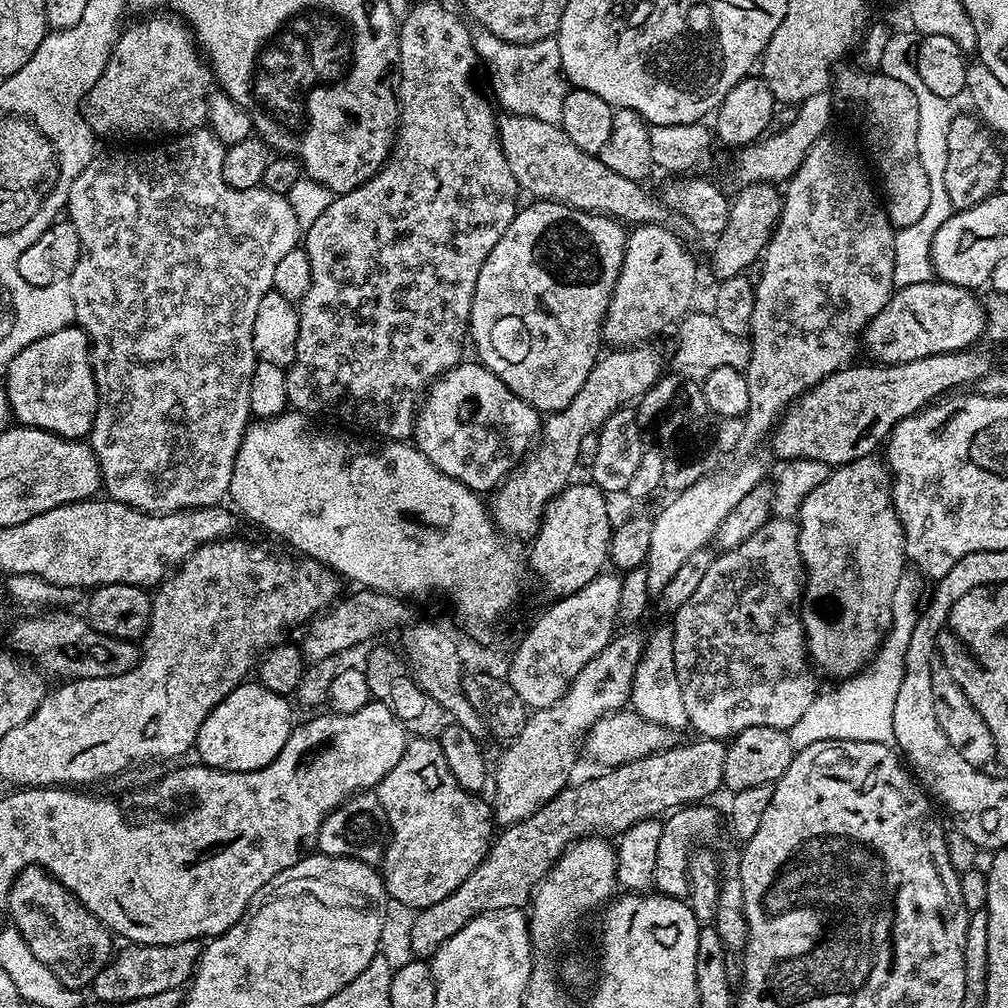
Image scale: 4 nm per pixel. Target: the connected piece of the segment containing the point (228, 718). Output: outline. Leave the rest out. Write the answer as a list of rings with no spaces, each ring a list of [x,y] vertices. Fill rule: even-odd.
[[[245,682],[239,684],[226,699],[222,702],[218,702],[218,706],[214,706],[214,710],[206,718],[206,722],[202,722],[202,730],[198,734],[194,748],[198,753],[200,751],[199,759],[203,761],[209,768],[217,768],[223,772],[249,772],[250,770],[258,770],[259,768],[265,768],[272,759],[282,750],[282,746],[286,746],[286,738],[292,733],[294,727],[294,719],[292,720],[292,708],[290,705],[289,697],[279,696],[274,690],[268,690],[266,686],[262,686],[259,682]]]

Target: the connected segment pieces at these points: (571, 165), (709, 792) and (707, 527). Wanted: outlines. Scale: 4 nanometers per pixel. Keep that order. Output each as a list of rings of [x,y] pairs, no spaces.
[[[505,113],[497,119],[497,132],[503,153],[506,155],[506,162],[509,163],[510,170],[514,173],[517,187],[523,191],[525,189],[531,197],[556,200],[575,208],[602,212],[632,226],[642,224],[662,224],[666,226],[670,224],[672,232],[680,239],[688,242],[697,239],[698,233],[684,215],[672,214],[667,207],[660,203],[659,199],[646,194],[643,190],[644,186],[639,181],[615,173],[614,170],[610,169],[610,166],[606,166],[600,160],[599,155],[579,149],[559,125],[544,122],[542,119],[532,119],[528,115]]]
[[[696,738],[693,744],[681,742],[675,748],[667,748],[664,752],[655,752],[649,756],[638,758],[634,762],[620,764],[616,768],[601,771],[601,776],[593,780],[584,780],[581,784],[573,783],[564,788],[554,799],[543,804],[530,818],[517,824],[509,824],[504,832],[493,839],[484,861],[442,902],[429,908],[421,908],[415,913],[412,925],[408,928],[408,944],[412,947],[411,955],[416,958],[431,958],[447,940],[454,938],[466,922],[483,912],[494,910],[523,909],[531,901],[537,886],[546,878],[546,874],[558,862],[558,858],[578,840],[583,840],[593,834],[604,838],[616,838],[638,820],[649,820],[659,817],[659,812],[667,813],[685,807],[689,804],[707,801],[716,791],[721,791],[726,770],[726,744],[723,740]]]
[[[752,456],[734,461],[729,468],[722,468],[702,478],[702,482],[694,482],[690,490],[675,493],[669,499],[672,501],[660,513],[655,513],[645,564],[648,590],[652,596],[658,596],[666,588],[690,555],[703,551],[713,543],[722,522],[726,522],[726,514],[730,514],[730,510],[734,510],[734,506],[738,506],[738,502],[742,502],[742,498],[746,498],[746,494],[750,494],[750,490],[765,479],[763,462]]]

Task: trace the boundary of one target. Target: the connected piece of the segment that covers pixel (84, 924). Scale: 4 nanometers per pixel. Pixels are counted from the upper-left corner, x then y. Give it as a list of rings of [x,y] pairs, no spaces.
[[[31,864],[30,867],[23,868],[16,875],[16,881],[13,882],[8,895],[6,912],[7,915],[12,915],[11,923],[20,931],[34,955],[46,967],[51,968],[73,990],[79,989],[81,987],[79,984],[91,985],[114,955],[114,947],[112,948],[113,933],[105,928],[104,923],[65,884],[55,880],[39,864]]]

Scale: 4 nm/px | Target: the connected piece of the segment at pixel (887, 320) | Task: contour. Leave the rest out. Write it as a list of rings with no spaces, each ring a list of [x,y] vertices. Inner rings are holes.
[[[933,278],[926,282],[918,282],[914,286],[896,288],[892,297],[878,310],[878,314],[864,327],[862,348],[869,352],[873,361],[882,364],[901,364],[914,362],[918,358],[930,358],[930,354],[946,354],[947,352],[962,352],[973,347],[979,336],[986,332],[984,320],[984,305],[981,297],[973,289],[947,284],[945,280]]]

